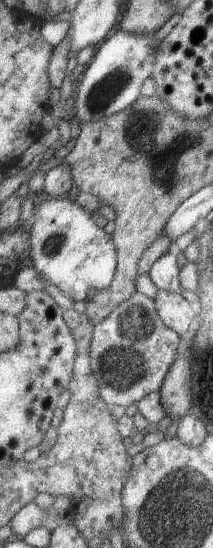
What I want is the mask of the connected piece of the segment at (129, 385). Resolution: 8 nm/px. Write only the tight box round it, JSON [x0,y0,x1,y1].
[90,292,181,407]

